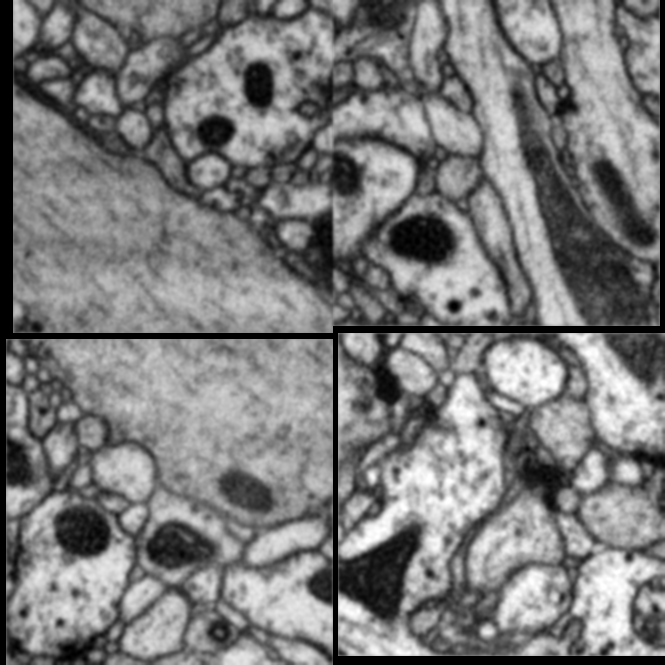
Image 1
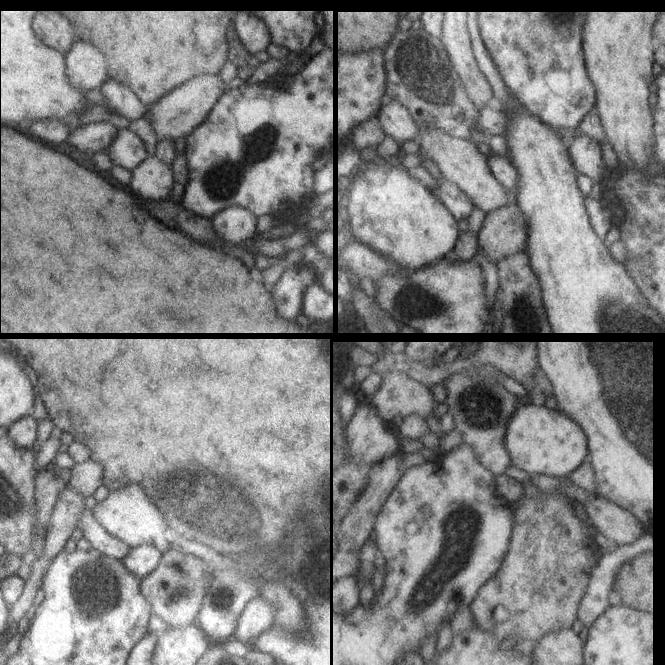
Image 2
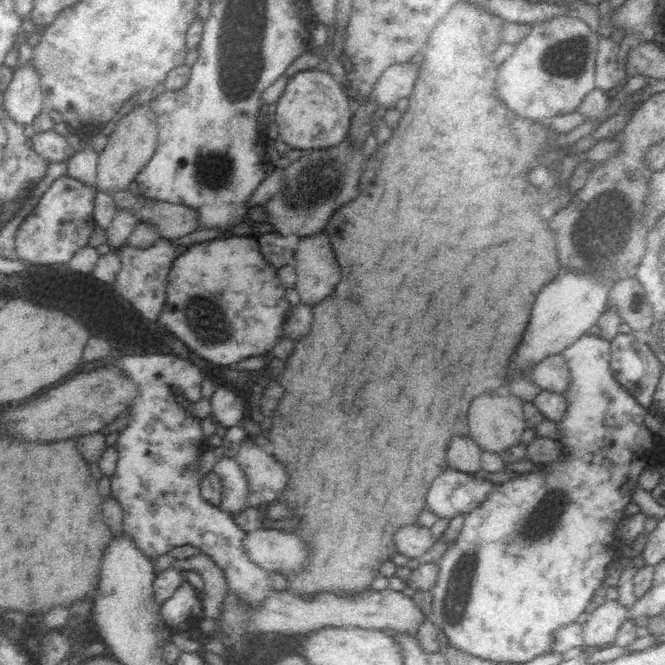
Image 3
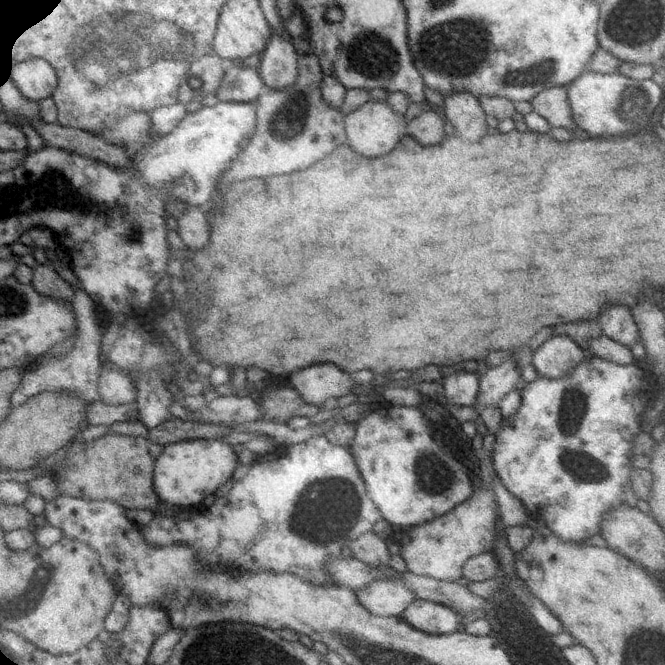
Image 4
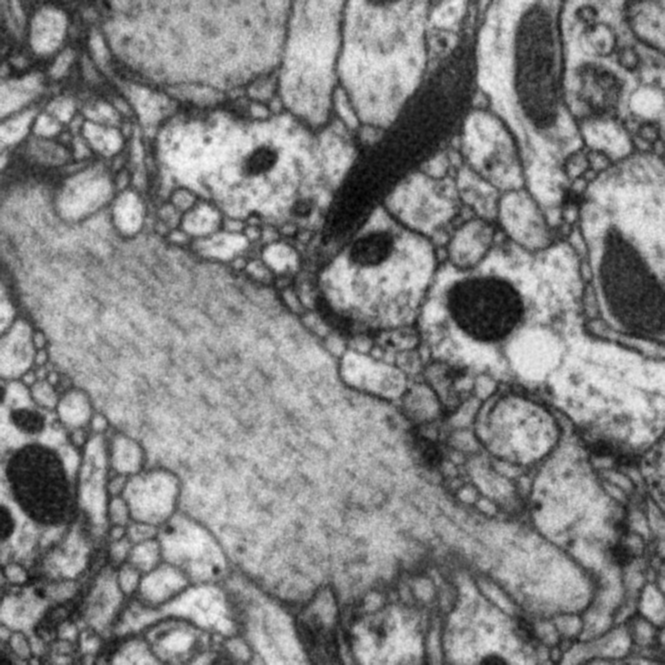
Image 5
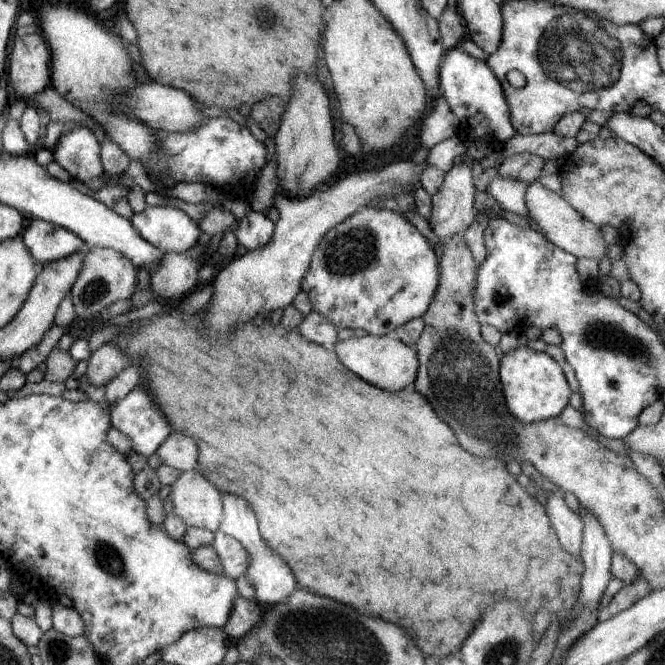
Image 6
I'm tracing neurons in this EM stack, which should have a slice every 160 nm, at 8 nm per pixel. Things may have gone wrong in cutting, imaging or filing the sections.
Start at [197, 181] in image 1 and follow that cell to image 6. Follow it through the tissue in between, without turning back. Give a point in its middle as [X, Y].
[169, 230]

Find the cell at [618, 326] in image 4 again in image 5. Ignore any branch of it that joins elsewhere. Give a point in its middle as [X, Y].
[129, 208]

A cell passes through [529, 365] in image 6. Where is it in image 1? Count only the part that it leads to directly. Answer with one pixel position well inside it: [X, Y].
[521, 368]

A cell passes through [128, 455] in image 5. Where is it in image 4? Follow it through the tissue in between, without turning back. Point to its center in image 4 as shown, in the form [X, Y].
[426, 130]

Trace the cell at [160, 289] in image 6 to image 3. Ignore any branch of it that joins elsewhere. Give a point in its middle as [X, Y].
[267, 477]

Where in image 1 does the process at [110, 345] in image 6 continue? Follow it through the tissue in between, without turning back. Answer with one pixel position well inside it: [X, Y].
[61, 443]

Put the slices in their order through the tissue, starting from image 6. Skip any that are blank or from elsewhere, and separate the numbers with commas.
6, 3, 5, 4, 1, 2

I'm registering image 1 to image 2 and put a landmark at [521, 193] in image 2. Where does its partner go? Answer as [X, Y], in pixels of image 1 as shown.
[487, 132]

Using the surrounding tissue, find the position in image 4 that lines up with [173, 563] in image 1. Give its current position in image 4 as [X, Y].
[280, 91]

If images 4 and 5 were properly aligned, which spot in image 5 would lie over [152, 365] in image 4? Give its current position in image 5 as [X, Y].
[460, 532]

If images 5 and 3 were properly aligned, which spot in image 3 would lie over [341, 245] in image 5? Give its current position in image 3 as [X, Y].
[203, 335]

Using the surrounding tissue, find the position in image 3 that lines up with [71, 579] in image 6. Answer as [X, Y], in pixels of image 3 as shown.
[601, 514]

